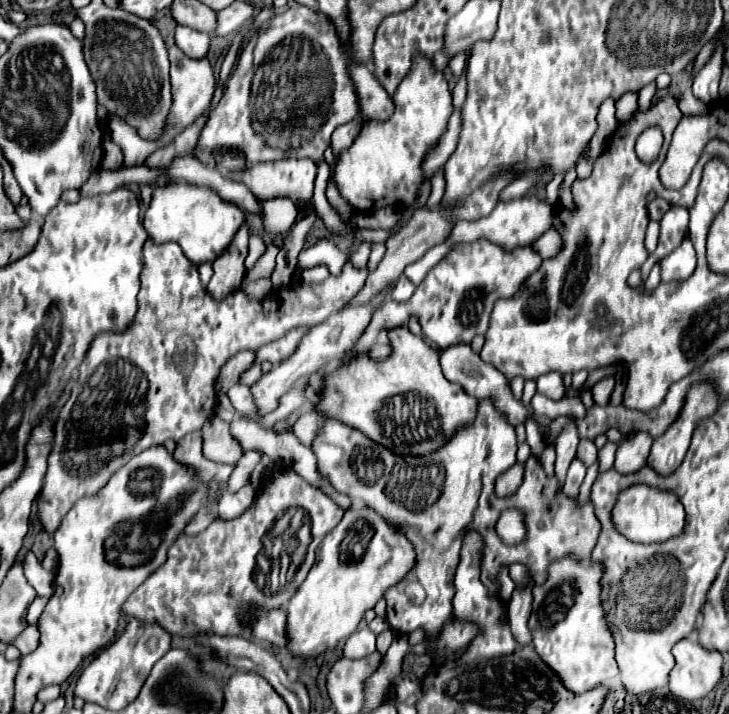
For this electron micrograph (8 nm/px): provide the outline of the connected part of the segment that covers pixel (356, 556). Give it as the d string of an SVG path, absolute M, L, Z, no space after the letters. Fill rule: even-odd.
M368 507L346 511L340 525L324 537L318 561L286 607L290 653L306 661L334 649L338 641L356 631L364 611L372 609L376 601L382 599L384 591L396 585L412 565L414 547L406 537L398 537L398 531L378 513Z

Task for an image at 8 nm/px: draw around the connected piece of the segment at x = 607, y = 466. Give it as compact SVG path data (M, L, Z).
M606 443L600 451L598 451L598 473L606 473L614 467L614 453L616 453L618 445L616 443Z

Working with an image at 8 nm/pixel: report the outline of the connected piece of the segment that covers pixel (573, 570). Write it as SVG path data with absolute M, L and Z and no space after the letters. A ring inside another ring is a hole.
M562 557L550 563L546 581L534 587L532 615L528 621L534 649L576 695L594 689L596 685L618 675L614 637L608 629L600 599L602 577L602 563L594 563L592 559L578 561L576 557Z

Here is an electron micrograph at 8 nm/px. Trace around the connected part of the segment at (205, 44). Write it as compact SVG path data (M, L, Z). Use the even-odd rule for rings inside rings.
M178 25L176 29L176 45L192 59L202 59L208 55L210 49L210 35L208 33L200 33L196 29L190 27L182 27Z

